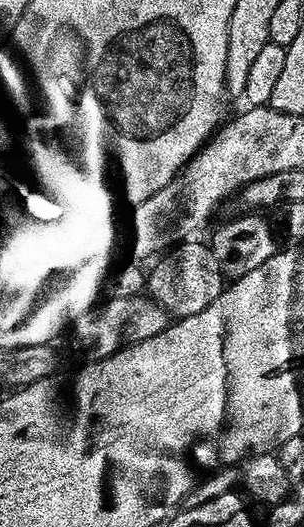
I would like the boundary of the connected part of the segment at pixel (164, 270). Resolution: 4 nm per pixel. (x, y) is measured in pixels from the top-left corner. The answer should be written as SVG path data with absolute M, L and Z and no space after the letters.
M185 241L166 250L152 264L153 271L151 267L147 275L148 294L170 317L177 319L203 313L203 309L207 309L207 305L211 305L211 301L215 301L215 297L219 297L219 293L227 286L225 274L219 269L219 261L215 259L212 246L208 242L193 242L197 241Z

